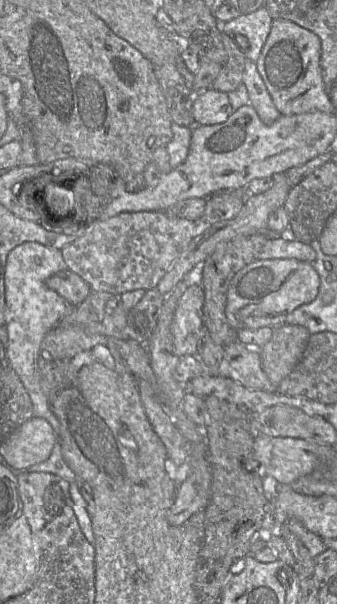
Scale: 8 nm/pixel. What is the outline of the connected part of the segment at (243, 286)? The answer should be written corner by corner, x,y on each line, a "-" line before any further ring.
296,259
254,260
231,279
225,306
229,325
236,331
277,327
286,316
302,304
312,302
319,291
320,277
314,265

